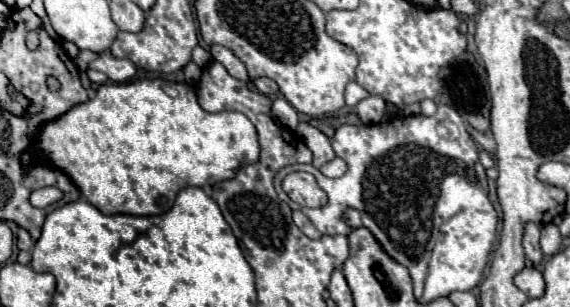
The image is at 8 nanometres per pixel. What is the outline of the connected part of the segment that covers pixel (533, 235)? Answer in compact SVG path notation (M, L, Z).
M527 224L525 236L523 236L523 248L525 248L527 260L533 262L535 266L539 266L545 260L541 246L539 246L539 228L535 224Z

